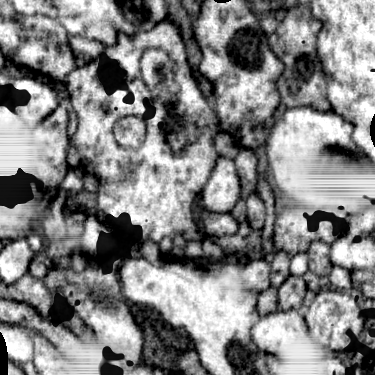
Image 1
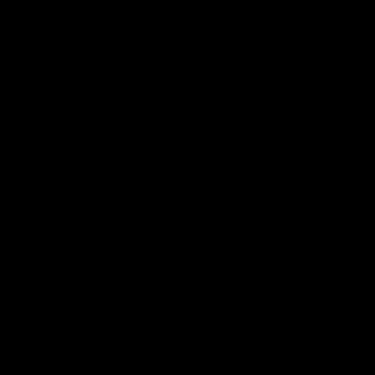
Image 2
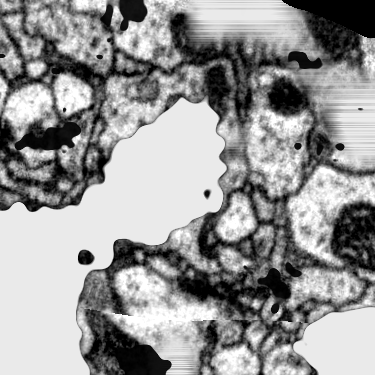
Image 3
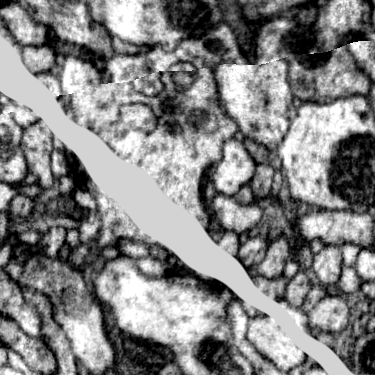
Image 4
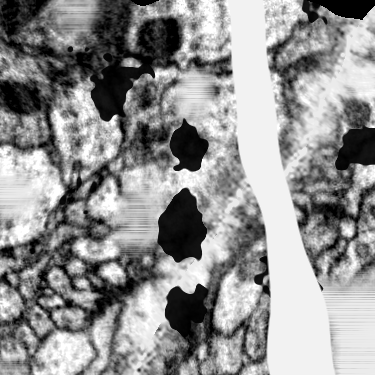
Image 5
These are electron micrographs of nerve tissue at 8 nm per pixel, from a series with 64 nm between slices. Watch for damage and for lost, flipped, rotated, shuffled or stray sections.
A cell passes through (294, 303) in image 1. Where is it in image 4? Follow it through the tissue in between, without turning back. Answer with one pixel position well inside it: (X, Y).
(296, 288)

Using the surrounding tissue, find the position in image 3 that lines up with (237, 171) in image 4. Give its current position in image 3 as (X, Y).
(241, 221)

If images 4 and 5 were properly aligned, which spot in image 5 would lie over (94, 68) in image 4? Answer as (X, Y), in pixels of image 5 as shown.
(299, 82)

